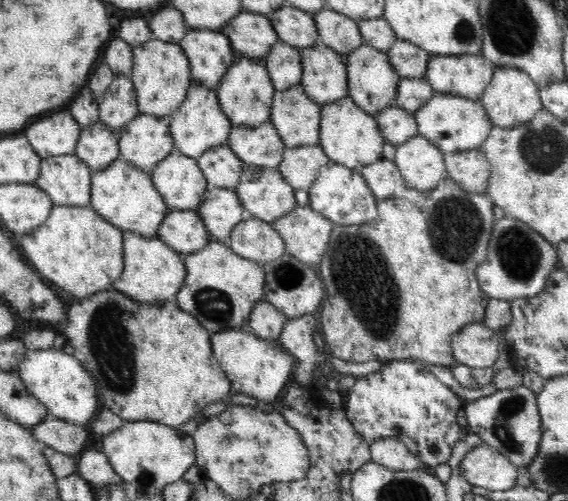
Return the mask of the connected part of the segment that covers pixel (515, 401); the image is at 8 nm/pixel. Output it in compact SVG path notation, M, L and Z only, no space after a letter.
M528 387L496 390L488 396L468 401L464 405L464 415L470 431L479 435L483 443L500 451L518 469L523 470L537 454L542 437L541 415L537 395Z

